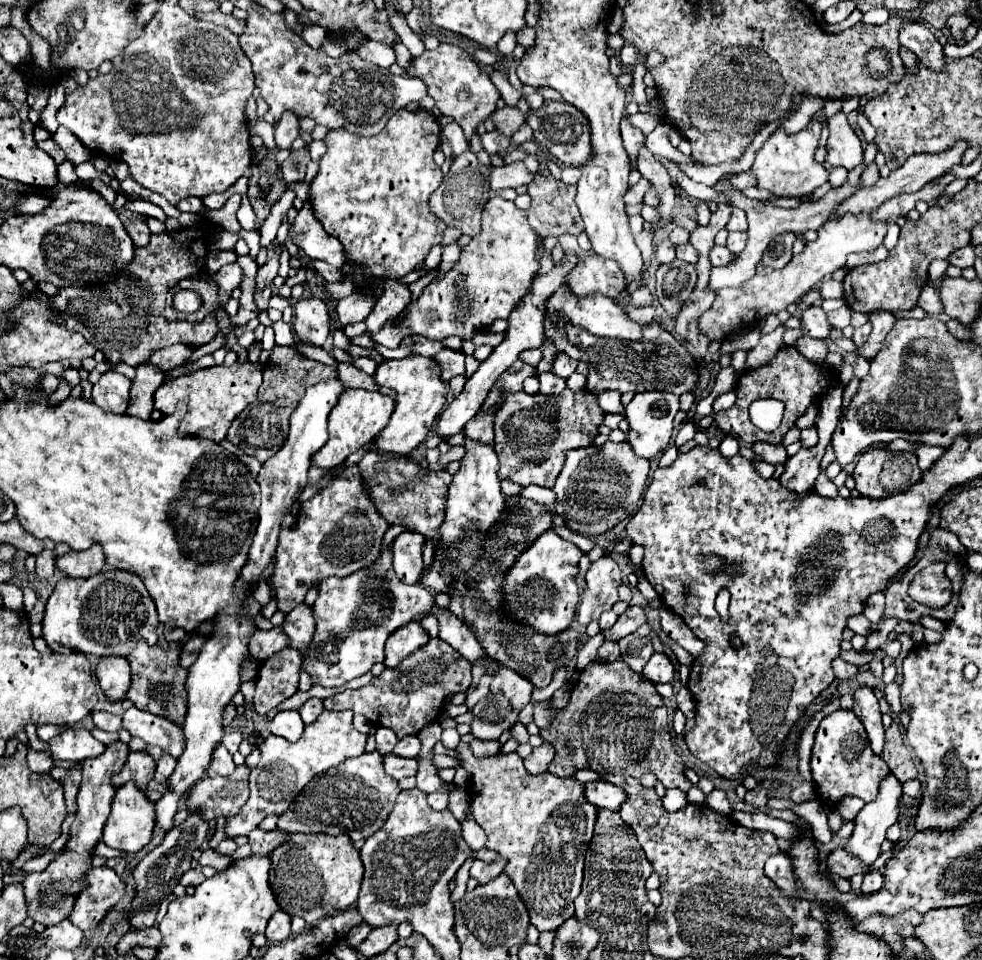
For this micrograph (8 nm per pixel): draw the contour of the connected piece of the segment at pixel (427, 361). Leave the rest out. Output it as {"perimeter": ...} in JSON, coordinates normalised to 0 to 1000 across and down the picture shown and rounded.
{"perimeter":[[[415,370],[405,376],[389,376],[385,380],[385,384],[381,389],[381,397],[387,403],[401,405],[405,411],[403,426],[397,434],[395,445],[391,445],[391,449],[387,449],[387,453],[383,455],[383,466],[389,472],[415,474],[420,468],[424,468],[436,455],[436,449],[438,449],[442,436],[446,434],[446,430],[450,428],[450,424],[454,422],[454,411],[456,411],[456,403],[448,395],[448,380],[444,380],[444,378],[446,376],[442,376],[438,372]]]}

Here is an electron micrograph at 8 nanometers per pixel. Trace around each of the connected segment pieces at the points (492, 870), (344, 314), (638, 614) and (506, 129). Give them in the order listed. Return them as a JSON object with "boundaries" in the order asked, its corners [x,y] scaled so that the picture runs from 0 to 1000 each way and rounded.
{"boundaries":[[[[505,891],[505,895],[499,897],[499,899],[489,897],[489,895],[483,895],[483,897],[481,897],[481,903],[479,903],[479,911],[481,911],[483,916],[487,916],[489,922],[491,922],[491,920],[497,920],[497,918],[501,918],[505,911],[511,909],[513,899],[515,899],[515,895],[513,895],[511,891]]],[[[358,305],[350,311],[346,311],[342,316],[342,328],[344,328],[344,334],[352,341],[356,336],[363,336],[363,334],[371,334],[379,320],[381,320],[381,314],[383,311],[367,311],[367,307]]],[[[640,632],[637,639],[633,639],[621,655],[613,657],[615,668],[631,668],[631,666],[640,664],[642,659],[646,659],[650,653],[654,653],[658,647],[660,645],[658,645],[654,632]]],[[[513,111],[513,114],[507,114],[503,118],[503,126],[505,126],[505,134],[513,141],[523,141],[534,128],[536,128],[536,122],[542,118],[542,114],[538,118],[532,118],[527,111]]]]}

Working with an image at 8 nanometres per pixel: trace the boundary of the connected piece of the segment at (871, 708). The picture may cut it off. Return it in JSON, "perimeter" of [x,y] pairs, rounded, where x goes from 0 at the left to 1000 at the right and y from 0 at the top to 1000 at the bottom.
{"perimeter":[[[876,716],[869,724],[870,733],[868,741],[872,747],[878,751],[886,778],[892,786],[896,786],[900,778],[900,759],[898,759],[898,749],[896,749],[895,729],[890,726],[886,716]]]}

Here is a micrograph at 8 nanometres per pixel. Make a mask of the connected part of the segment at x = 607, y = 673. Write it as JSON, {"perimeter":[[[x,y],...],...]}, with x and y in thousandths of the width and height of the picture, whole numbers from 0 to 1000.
{"perimeter":[[[635,686],[625,691],[605,689],[597,693],[587,707],[578,734],[564,745],[560,757],[550,759],[550,768],[566,780],[564,791],[558,797],[558,805],[562,807],[580,809],[591,801],[603,801],[611,805],[635,805],[652,811],[656,805],[666,805],[678,820],[692,820],[697,826],[705,820],[697,809],[697,793],[692,793],[692,786],[684,780],[682,747],[674,726],[668,722],[666,711],[660,711],[654,703],[640,699]]]}

